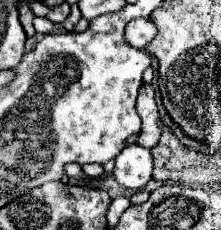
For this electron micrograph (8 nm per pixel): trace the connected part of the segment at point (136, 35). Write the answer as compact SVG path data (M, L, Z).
M150 17L134 19L126 27L126 41L136 49L144 49L154 37L156 37L156 25L152 23Z

